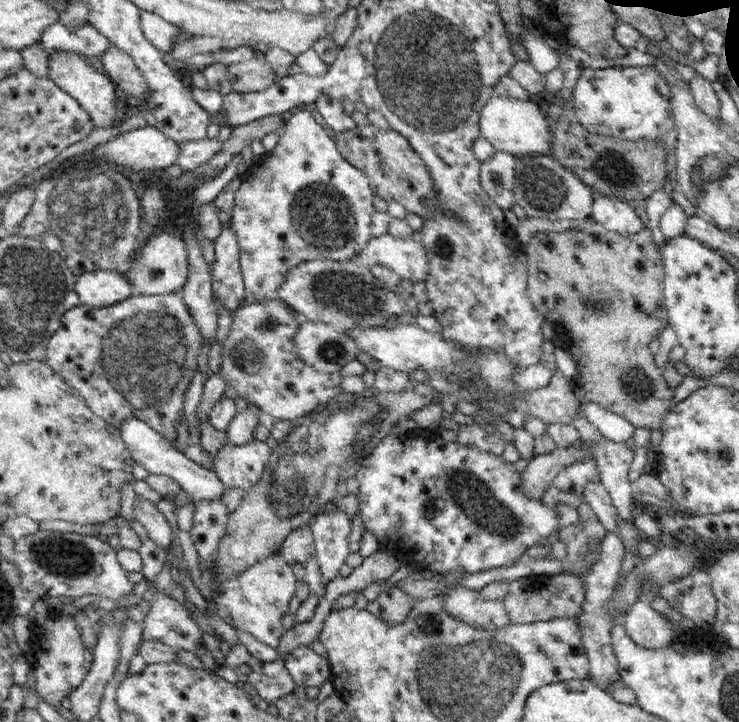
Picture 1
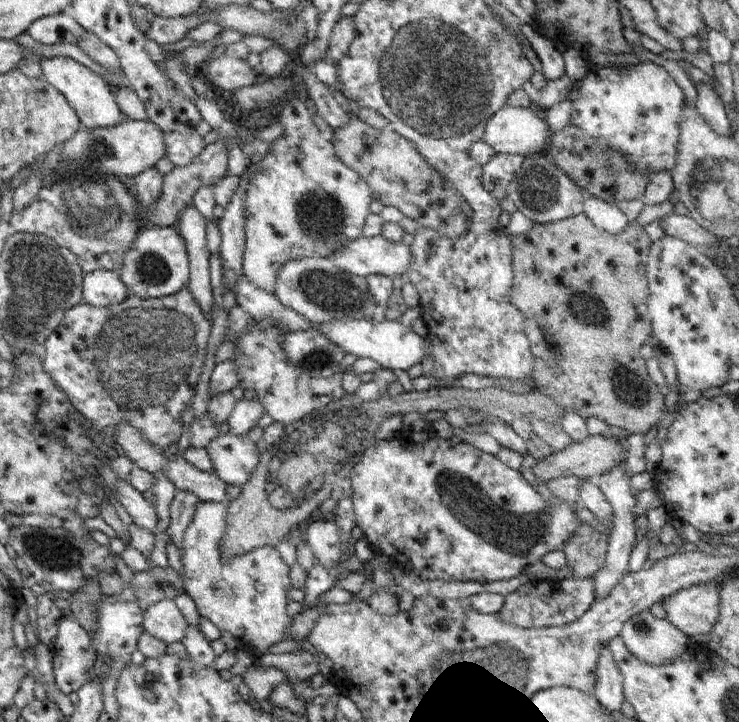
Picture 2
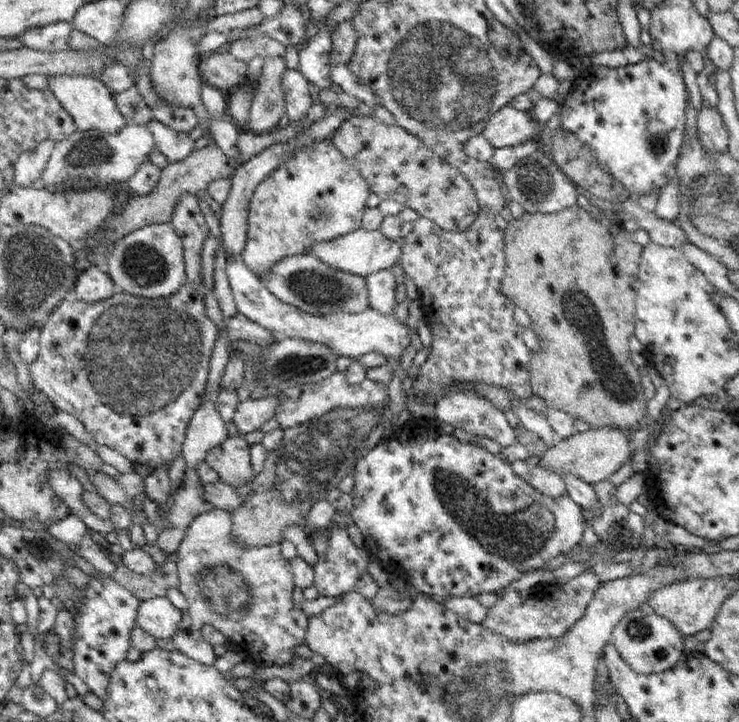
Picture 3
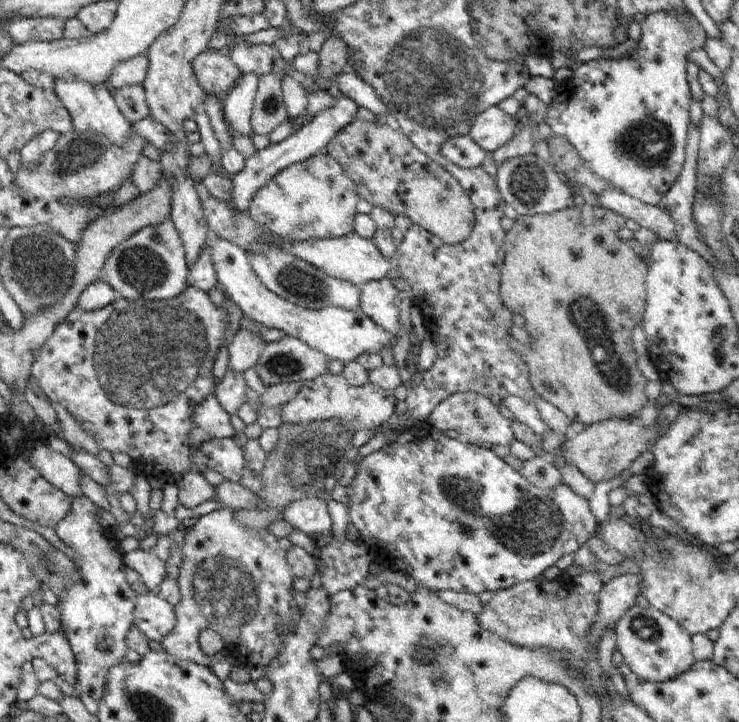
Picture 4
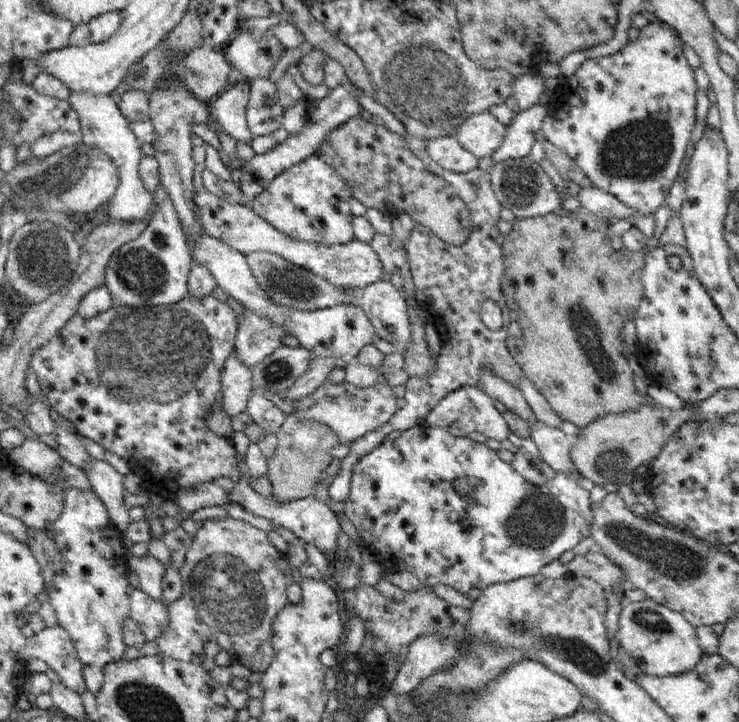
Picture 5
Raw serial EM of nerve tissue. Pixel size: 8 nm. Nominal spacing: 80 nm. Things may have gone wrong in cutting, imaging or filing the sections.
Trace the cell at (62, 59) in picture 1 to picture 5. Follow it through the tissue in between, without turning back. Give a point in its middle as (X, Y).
(103, 125)

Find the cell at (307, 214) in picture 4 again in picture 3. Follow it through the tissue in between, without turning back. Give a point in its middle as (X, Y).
(314, 197)

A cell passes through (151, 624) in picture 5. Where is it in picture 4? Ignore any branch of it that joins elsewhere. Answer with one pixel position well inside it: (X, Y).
(155, 618)

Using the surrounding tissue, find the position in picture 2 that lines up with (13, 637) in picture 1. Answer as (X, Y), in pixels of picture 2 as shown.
(21, 634)

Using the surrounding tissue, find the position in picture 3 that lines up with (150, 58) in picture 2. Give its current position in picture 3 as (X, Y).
(151, 60)

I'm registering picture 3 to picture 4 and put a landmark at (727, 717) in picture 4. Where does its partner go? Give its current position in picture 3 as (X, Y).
(721, 716)

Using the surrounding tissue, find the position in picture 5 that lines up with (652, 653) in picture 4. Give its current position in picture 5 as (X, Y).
(655, 643)

